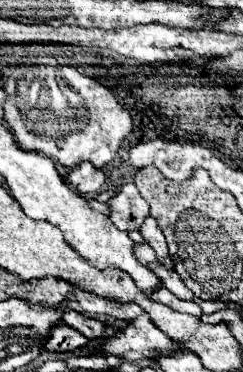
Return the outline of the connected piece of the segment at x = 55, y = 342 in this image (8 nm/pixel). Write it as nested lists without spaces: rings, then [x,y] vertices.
[[[59,323],[57,329],[53,329],[53,335],[49,335],[49,343],[45,345],[47,351],[57,351],[57,353],[65,353],[65,351],[75,351],[85,347],[89,341],[79,333],[73,331],[71,327],[67,327],[65,323]]]

